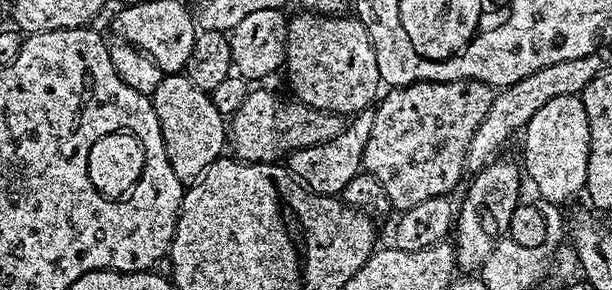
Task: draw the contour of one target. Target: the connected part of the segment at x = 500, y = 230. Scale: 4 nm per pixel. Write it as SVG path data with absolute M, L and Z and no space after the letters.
M504 158L491 161L483 171L472 177L473 181L470 182L469 189L466 190L461 204L459 200L459 207L455 212L455 237L457 236L455 247L457 249L457 267L462 273L480 273L483 262L487 262L491 250L495 250L498 242L508 233L511 214L515 214L518 204L522 203L523 200L523 196L521 196L523 172L518 165L517 168L511 161L504 160Z

